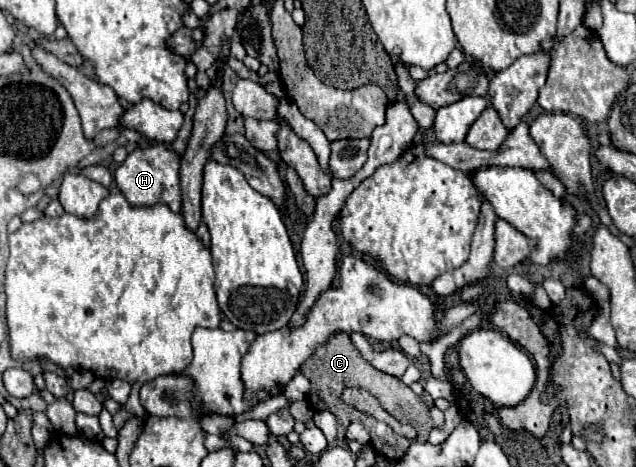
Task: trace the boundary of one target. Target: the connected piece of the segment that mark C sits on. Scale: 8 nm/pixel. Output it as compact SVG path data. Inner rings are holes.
M337 332L333 336L329 336L329 340L325 344L321 344L313 356L309 356L309 360L305 360L305 364L299 368L299 372L303 376L309 378L311 382L311 390L309 390L309 406L319 412L319 410L331 410L341 422L349 422L351 416L351 408L345 406L339 400L339 394L349 386L349 388L363 388L367 390L371 396L375 396L381 406L395 416L401 424L411 424L413 428L417 428L419 432L419 442L427 442L429 432L433 430L433 422L429 418L429 408L423 404L423 400L411 392L409 386L405 386L399 378L385 374L381 370L377 370L375 366L371 366L361 352L351 344L349 334L345 332Z

